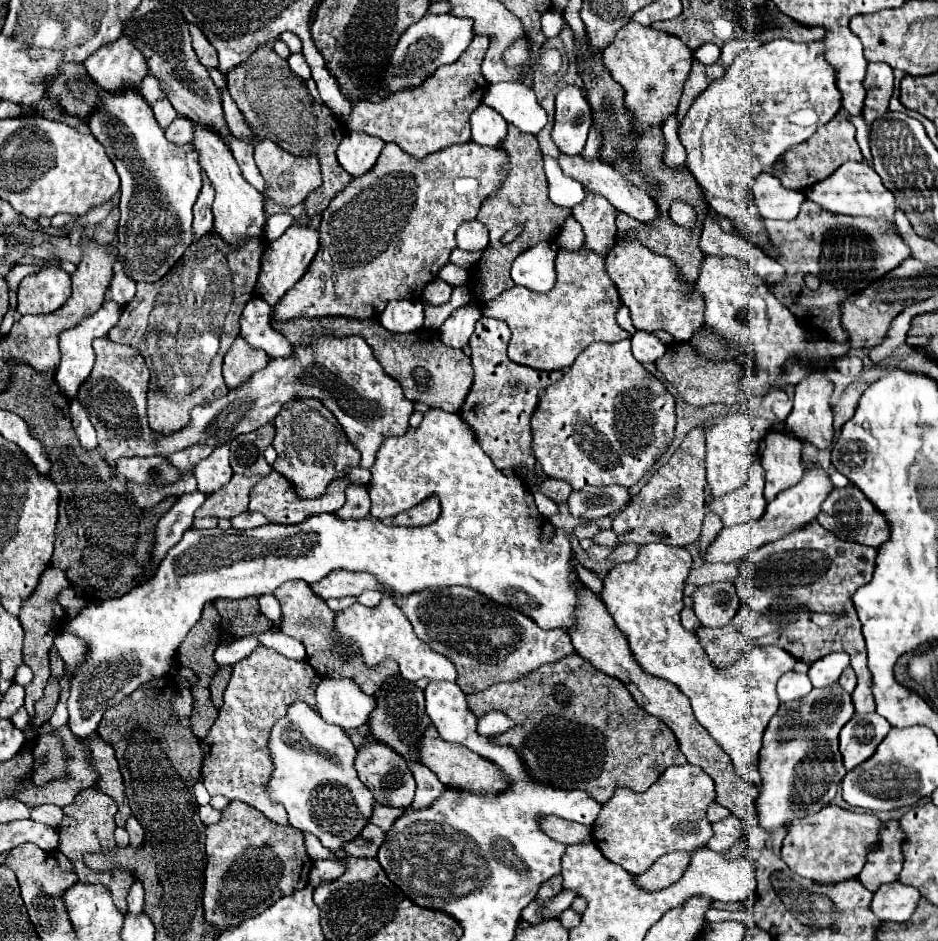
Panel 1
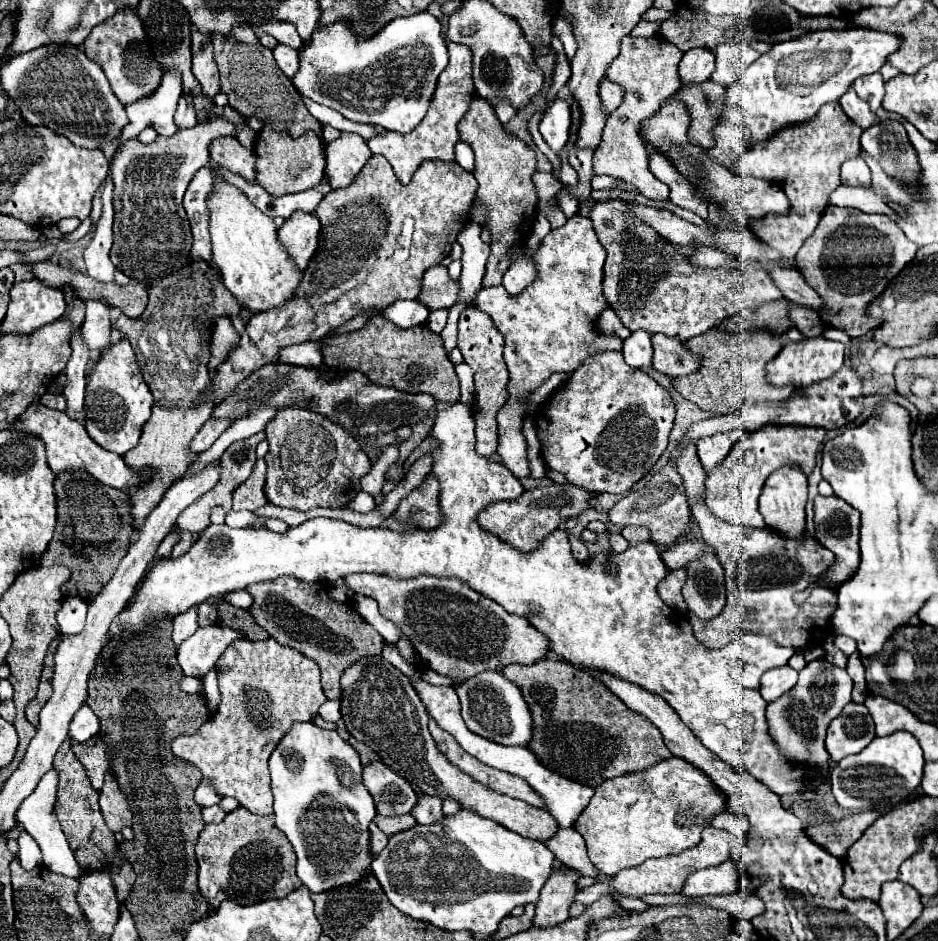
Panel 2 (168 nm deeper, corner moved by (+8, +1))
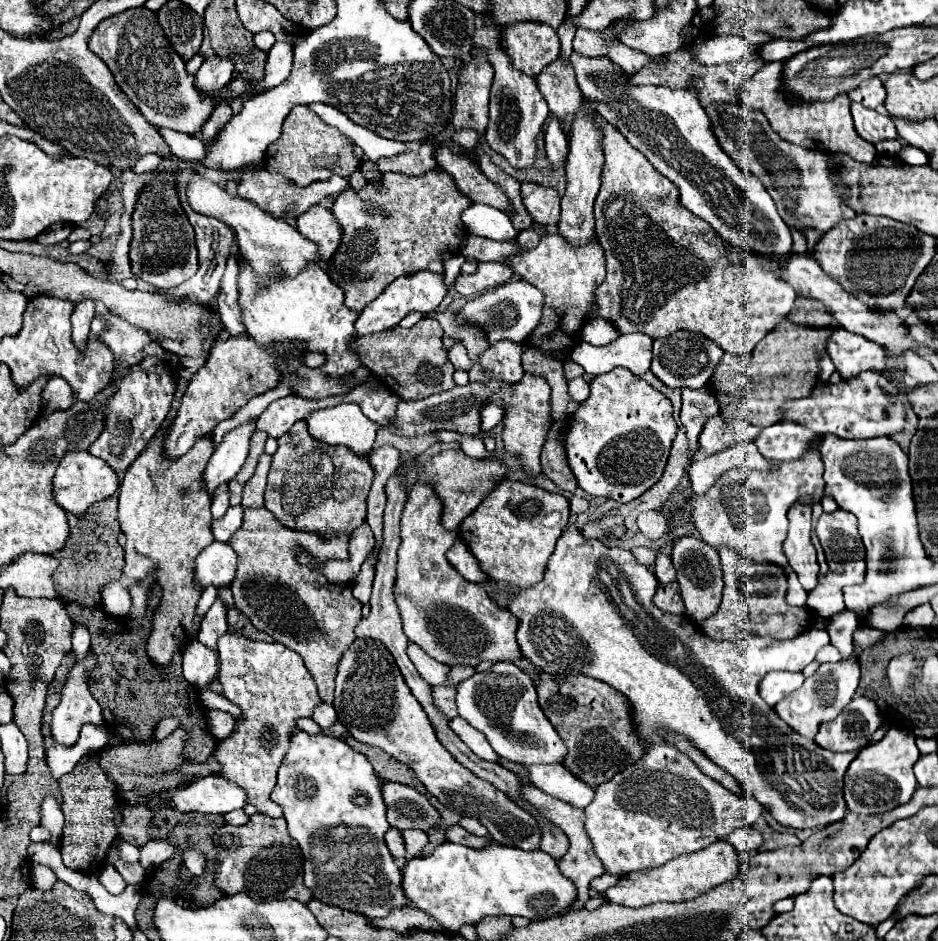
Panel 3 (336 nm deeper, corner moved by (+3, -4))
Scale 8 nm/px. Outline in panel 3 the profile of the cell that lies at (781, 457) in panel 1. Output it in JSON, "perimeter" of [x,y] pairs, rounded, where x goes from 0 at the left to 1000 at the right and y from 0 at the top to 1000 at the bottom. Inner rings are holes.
{"perimeter":[[[848,532],[843,543],[839,543],[841,566],[835,575],[835,586],[845,607],[852,611],[852,617],[858,628],[865,628],[871,622],[873,600],[869,592],[869,581],[865,577],[865,539]]]}

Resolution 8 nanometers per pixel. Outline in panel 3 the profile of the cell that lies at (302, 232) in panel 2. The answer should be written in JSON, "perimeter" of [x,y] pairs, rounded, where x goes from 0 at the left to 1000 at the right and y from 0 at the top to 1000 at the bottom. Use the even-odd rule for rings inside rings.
{"perimeter":[[[336,218],[329,224],[325,224],[317,233],[317,245],[325,252],[332,254],[340,262],[340,271],[344,275],[353,275],[361,256],[364,256],[364,241],[357,235],[353,222],[344,218]]]}

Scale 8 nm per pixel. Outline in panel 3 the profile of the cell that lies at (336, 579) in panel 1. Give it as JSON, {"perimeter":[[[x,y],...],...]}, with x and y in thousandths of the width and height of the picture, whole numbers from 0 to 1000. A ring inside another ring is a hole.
{"perimeter":[[[442,513],[428,547],[428,581],[419,624],[432,675],[477,709],[509,709],[513,702],[547,705],[558,700],[549,679],[553,658],[541,647],[534,647],[513,622],[494,615],[494,611],[481,603],[474,588],[487,573],[487,566],[474,564],[468,554],[470,532],[457,515]]]}

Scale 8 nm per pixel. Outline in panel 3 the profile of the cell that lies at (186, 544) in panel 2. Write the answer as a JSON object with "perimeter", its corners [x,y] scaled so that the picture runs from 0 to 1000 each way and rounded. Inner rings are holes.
{"perimeter":[[[178,445],[172,458],[157,471],[148,481],[148,488],[131,501],[131,511],[127,518],[127,556],[129,564],[135,571],[133,575],[133,603],[131,611],[148,617],[155,611],[167,607],[167,620],[174,624],[174,637],[163,656],[163,671],[157,681],[157,694],[163,705],[178,707],[191,681],[201,683],[208,677],[204,658],[208,654],[210,639],[214,630],[206,620],[206,596],[208,592],[229,575],[225,569],[225,526],[216,522],[212,509],[216,496],[221,494],[223,484],[229,479],[227,469],[212,467],[195,488],[189,492],[174,492],[174,458],[182,454]],[[195,520],[201,520],[195,526]]]}

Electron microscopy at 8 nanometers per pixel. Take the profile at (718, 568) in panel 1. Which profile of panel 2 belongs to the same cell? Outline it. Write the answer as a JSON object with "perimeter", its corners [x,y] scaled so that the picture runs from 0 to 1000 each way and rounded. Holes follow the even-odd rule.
{"perimeter":[[[727,604],[712,608],[710,614],[701,621],[701,633],[706,635],[706,640],[710,640],[710,644],[731,651],[733,647],[726,630],[729,616],[731,616],[731,608]]]}

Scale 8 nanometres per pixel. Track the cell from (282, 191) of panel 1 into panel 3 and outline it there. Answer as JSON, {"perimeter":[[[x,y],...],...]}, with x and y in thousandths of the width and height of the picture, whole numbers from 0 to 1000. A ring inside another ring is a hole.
{"perimeter":[[[314,114],[302,129],[300,146],[285,158],[283,165],[283,180],[287,184],[297,184],[310,190],[317,199],[327,199],[336,192],[346,192],[355,184],[364,188],[372,188],[378,177],[381,169],[374,158],[374,150],[366,146],[359,137],[346,133],[329,114]]]}

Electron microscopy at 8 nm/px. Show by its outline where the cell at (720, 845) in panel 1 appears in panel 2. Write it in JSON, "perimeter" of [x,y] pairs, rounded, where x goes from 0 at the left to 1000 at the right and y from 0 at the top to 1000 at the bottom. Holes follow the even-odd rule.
{"perimeter":[[[753,880],[751,886],[748,886],[748,895],[742,899],[742,901],[736,901],[736,903],[729,903],[725,908],[719,908],[719,910],[706,910],[706,912],[695,912],[695,914],[689,914],[684,920],[678,920],[678,922],[667,922],[667,925],[661,925],[657,931],[652,931],[650,935],[646,937],[635,937],[633,942],[629,944],[620,944],[616,946],[614,950],[614,956],[629,963],[633,961],[640,952],[648,950],[648,952],[655,952],[655,950],[661,950],[661,952],[672,952],[672,954],[684,954],[689,950],[725,950],[727,948],[727,942],[731,937],[731,933],[746,925],[746,922],[757,922],[757,920],[765,920],[770,916],[774,916],[778,912],[778,895],[780,895],[780,886],[774,884],[774,882],[765,882],[765,880]]]}

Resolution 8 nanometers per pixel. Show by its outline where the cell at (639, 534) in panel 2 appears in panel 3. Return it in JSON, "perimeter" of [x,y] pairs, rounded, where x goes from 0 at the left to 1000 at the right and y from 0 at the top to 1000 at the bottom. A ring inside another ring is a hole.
{"perimeter":[[[690,543],[690,545],[683,545],[681,552],[679,552],[679,558],[681,558],[681,564],[690,571],[690,573],[703,573],[709,564],[711,564],[711,554],[707,547],[703,547],[700,543]]]}

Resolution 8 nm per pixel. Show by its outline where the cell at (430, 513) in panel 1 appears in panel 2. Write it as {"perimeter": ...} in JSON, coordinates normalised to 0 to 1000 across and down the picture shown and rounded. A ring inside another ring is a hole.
{"perimeter":[[[456,504],[446,519],[429,529],[422,548],[426,555],[450,563],[461,563],[473,555],[469,544],[469,514],[463,504]]]}

